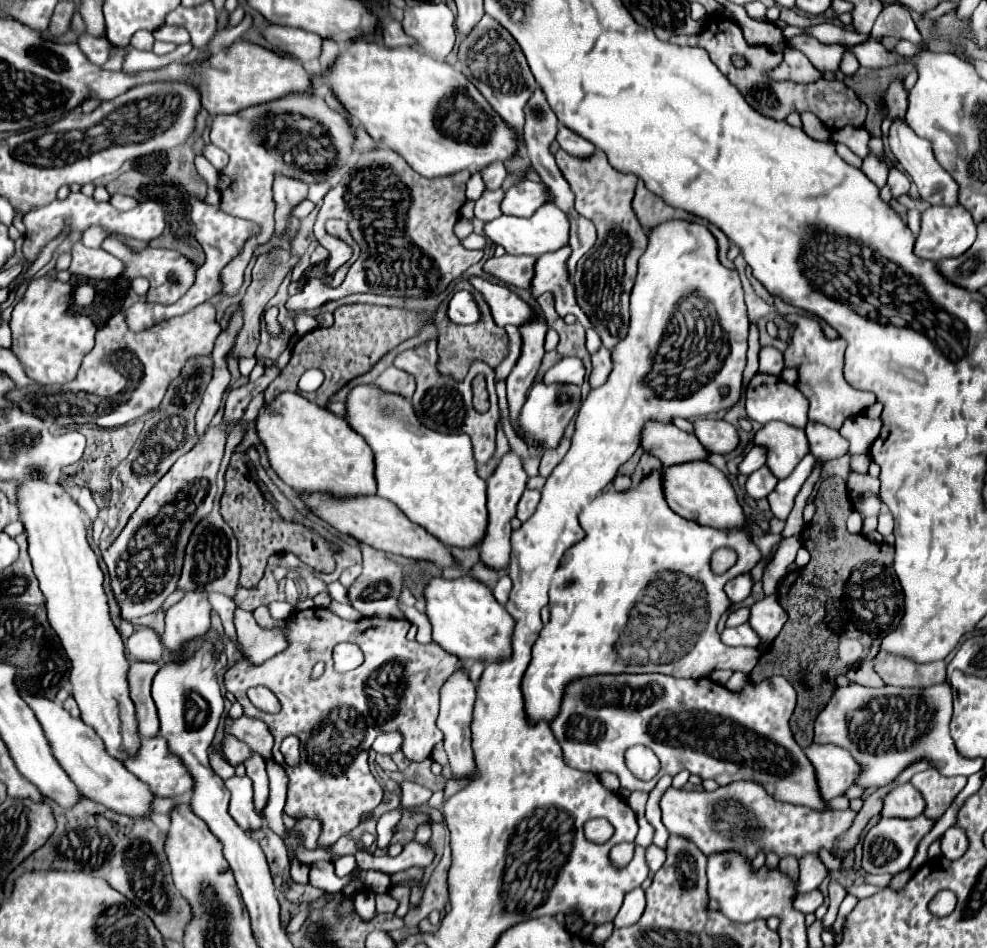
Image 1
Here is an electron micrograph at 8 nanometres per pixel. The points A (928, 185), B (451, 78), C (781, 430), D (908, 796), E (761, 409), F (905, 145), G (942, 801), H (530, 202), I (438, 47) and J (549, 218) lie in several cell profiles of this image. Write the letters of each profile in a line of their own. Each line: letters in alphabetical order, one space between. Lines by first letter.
A F
B
C
D
E
G
H
I
J

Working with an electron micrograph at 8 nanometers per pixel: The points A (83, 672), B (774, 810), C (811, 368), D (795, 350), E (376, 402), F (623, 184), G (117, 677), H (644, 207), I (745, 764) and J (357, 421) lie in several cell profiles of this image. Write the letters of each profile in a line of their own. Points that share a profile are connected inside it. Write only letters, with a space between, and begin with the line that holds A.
A G
B
C D
E J
F
H
I

